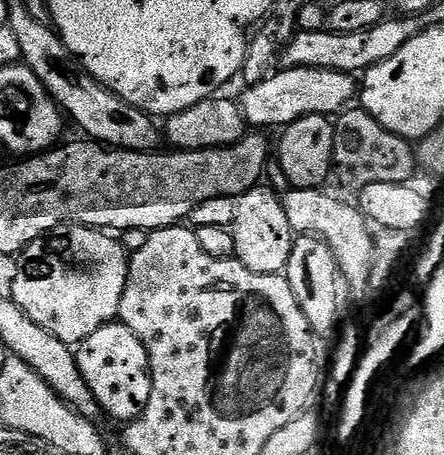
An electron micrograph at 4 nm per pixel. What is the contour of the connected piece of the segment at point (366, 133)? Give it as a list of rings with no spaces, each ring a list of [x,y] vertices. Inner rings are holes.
[[[344,110],[334,120],[335,140],[331,158],[334,178],[354,189],[378,183],[411,183],[411,174],[417,171],[416,148],[397,133],[385,129],[385,125],[381,125],[381,121],[374,119],[369,112],[351,110]]]

